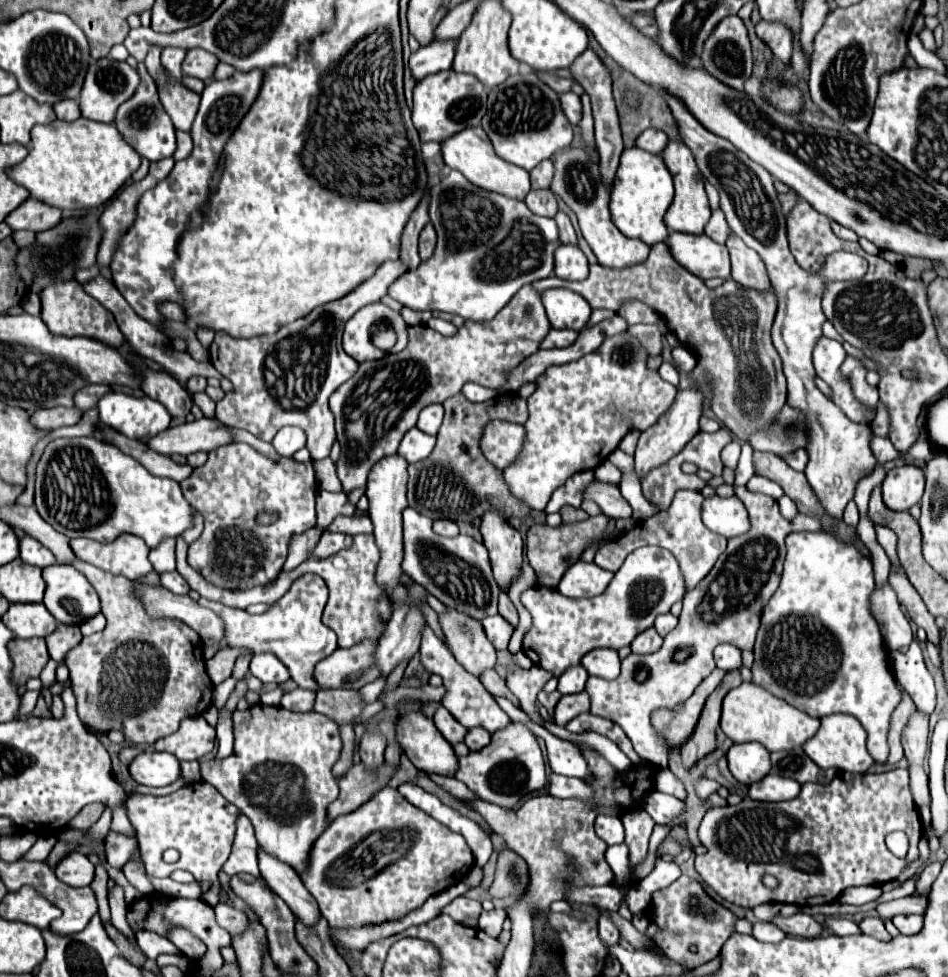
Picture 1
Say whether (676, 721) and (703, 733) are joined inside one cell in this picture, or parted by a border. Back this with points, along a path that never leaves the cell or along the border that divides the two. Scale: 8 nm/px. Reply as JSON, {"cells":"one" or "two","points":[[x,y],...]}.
{"cells":"two","points":[[680,749],[687,741],[689,734],[693,733],[693,726],[696,726],[697,718],[700,718],[700,713],[704,708],[706,699],[722,682]]}

